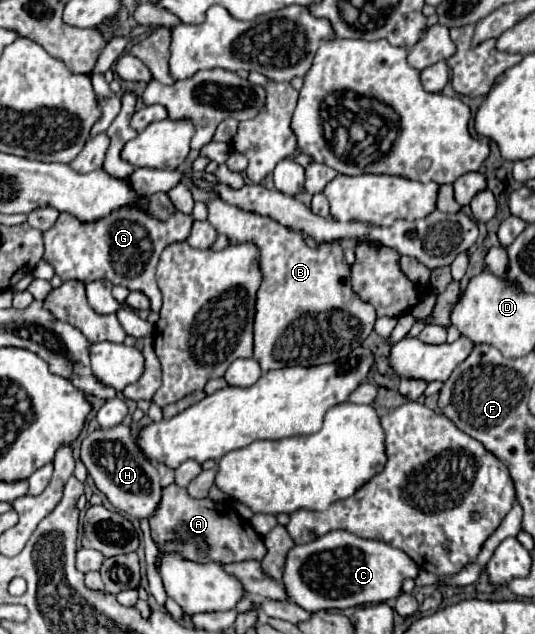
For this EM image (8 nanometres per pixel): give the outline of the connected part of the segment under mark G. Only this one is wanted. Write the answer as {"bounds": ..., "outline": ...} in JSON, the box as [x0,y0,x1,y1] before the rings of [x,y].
{"bounds":[44,205,192,311],"outline":[[[130,205],[116,209],[110,217],[102,217],[102,221],[78,221],[70,213],[60,213],[54,227],[44,231],[44,261],[54,267],[62,281],[110,281],[112,285],[124,285],[130,291],[144,293],[152,303],[152,311],[160,311],[162,295],[154,277],[158,257],[166,245],[188,237],[192,221],[192,215],[180,211],[166,221],[158,221],[158,217],[150,217],[150,213]]]}

